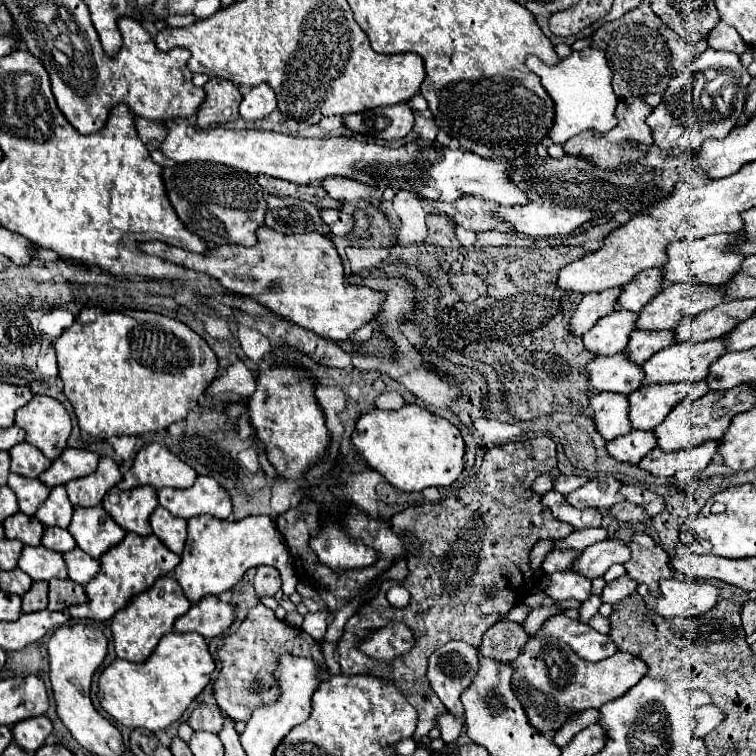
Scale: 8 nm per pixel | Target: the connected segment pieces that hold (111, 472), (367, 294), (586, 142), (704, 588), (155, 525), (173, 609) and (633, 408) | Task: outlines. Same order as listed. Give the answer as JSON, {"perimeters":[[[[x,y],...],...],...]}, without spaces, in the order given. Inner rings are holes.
{"perimeters":[[[[101,458],[95,472],[83,476],[79,480],[71,480],[65,484],[69,500],[73,506],[97,506],[109,488],[113,488],[121,480],[119,466],[113,458]]],[[[263,226],[259,228],[257,246],[251,248],[237,244],[213,246],[205,256],[193,254],[183,248],[167,246],[163,242],[147,242],[141,244],[141,248],[147,254],[155,254],[163,260],[213,276],[221,282],[221,286],[229,288],[231,292],[251,296],[259,304],[287,318],[289,322],[305,330],[311,330],[317,336],[331,338],[337,342],[347,342],[351,334],[373,322],[373,318],[381,312],[387,296],[385,292],[379,290],[345,284],[347,278],[343,272],[343,262],[337,254],[333,240],[317,232],[287,236],[275,232],[273,228]],[[273,280],[277,280],[277,286],[269,288],[269,282]]],[[[629,96],[629,98],[623,98],[619,100],[617,104],[617,110],[615,110],[615,116],[617,116],[617,126],[607,130],[607,132],[585,132],[585,134],[579,134],[575,136],[575,140],[569,140],[569,144],[563,146],[563,150],[571,156],[579,156],[587,162],[591,162],[593,166],[597,168],[617,168],[621,164],[635,164],[637,160],[643,160],[643,150],[637,148],[637,144],[643,144],[643,146],[651,146],[653,144],[653,138],[651,138],[651,132],[649,132],[649,126],[645,124],[645,118],[651,114],[651,106],[647,106],[641,98],[635,98],[635,96]]],[[[661,580],[661,598],[653,598],[649,590],[639,584],[637,592],[647,600],[647,606],[665,618],[673,616],[701,616],[717,604],[719,588],[711,582],[693,580]]],[[[157,506],[149,518],[153,534],[159,536],[159,540],[171,550],[181,554],[187,538],[187,520],[177,518],[171,512],[167,512],[163,506]]],[[[163,576],[155,580],[155,584],[147,592],[141,592],[139,596],[135,596],[125,610],[113,616],[111,632],[113,632],[117,656],[131,662],[143,662],[155,650],[159,640],[173,630],[175,618],[183,616],[189,608],[191,608],[191,602],[185,598],[181,586],[171,576]]],[[[707,380],[643,384],[629,396],[629,420],[635,430],[655,430],[665,416],[685,398],[701,398],[709,392]]]]}

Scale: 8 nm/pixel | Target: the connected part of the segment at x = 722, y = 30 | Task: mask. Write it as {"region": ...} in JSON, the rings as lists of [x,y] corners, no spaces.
{"region":[[[719,22],[707,36],[707,42],[711,48],[715,50],[729,50],[729,52],[735,52],[735,54],[741,54],[747,50],[747,44],[743,44],[739,32],[725,24],[725,22]]]}

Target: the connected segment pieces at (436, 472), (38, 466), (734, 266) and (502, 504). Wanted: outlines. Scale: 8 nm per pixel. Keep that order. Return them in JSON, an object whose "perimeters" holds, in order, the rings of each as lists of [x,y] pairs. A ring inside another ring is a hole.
{"perimeters":[[[[405,404],[401,410],[371,410],[363,414],[357,420],[351,442],[371,468],[381,472],[389,484],[403,492],[419,492],[429,486],[449,486],[465,468],[465,440],[461,432],[445,418],[439,418],[417,404]]],[[[27,442],[15,444],[11,450],[11,472],[17,472],[27,478],[37,478],[41,472],[45,472],[51,466],[51,460],[43,456],[35,446]]],[[[713,234],[699,240],[679,240],[667,246],[669,262],[663,268],[663,276],[667,282],[683,282],[683,284],[723,284],[739,272],[743,254],[733,252],[735,244],[739,244],[739,234]]],[[[547,436],[493,446],[487,450],[481,468],[471,480],[449,498],[435,504],[409,506],[391,518],[395,534],[411,544],[407,546],[409,574],[403,582],[385,580],[379,594],[359,606],[345,624],[337,652],[345,674],[369,674],[395,684],[399,692],[403,692],[419,716],[413,734],[417,744],[431,728],[435,728],[435,716],[445,712],[445,706],[425,678],[429,656],[449,640],[461,640],[479,648],[487,628],[501,620],[511,608],[523,604],[529,590],[537,586],[537,574],[541,570],[535,570],[529,564],[533,544],[541,538],[558,540],[573,532],[571,524],[555,520],[543,506],[541,496],[531,490],[535,478],[555,466],[557,448]],[[397,584],[411,592],[411,600],[405,608],[391,606],[385,596],[387,590]],[[385,620],[399,620],[415,634],[415,648],[393,664],[371,660],[357,650],[357,642],[371,630],[381,628]]]]}

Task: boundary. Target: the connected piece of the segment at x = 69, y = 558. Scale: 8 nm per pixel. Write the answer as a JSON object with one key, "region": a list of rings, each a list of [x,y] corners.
{"region":[[[79,548],[65,552],[63,558],[65,558],[67,570],[69,570],[69,578],[81,586],[85,586],[99,572],[99,560],[91,558],[89,554],[85,554]]]}

